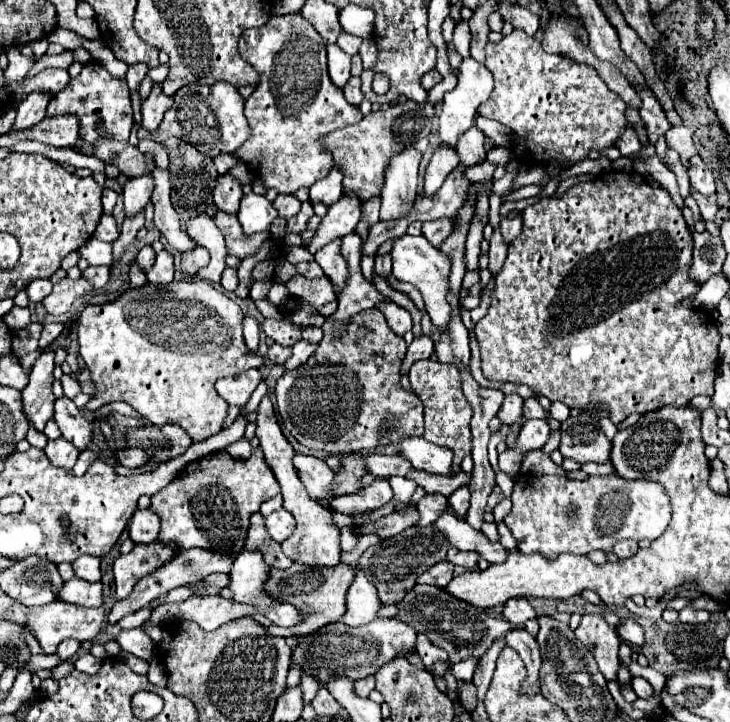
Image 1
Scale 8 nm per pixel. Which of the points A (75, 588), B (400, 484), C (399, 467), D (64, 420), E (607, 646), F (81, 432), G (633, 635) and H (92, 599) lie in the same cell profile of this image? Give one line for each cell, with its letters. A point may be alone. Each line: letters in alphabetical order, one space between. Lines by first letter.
A H
B
C
D F
E
G

